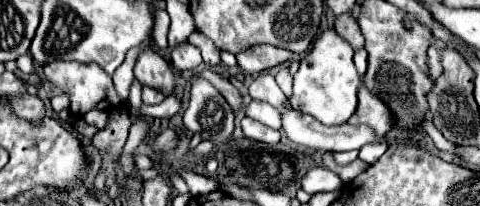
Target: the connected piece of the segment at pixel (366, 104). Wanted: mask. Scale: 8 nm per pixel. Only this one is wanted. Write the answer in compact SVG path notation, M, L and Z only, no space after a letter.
M365 87L359 89L359 107L349 123L365 123L373 127L379 135L387 135L393 129L393 117L389 117L389 107L385 105L385 101L381 101L381 97L377 97L377 93Z

